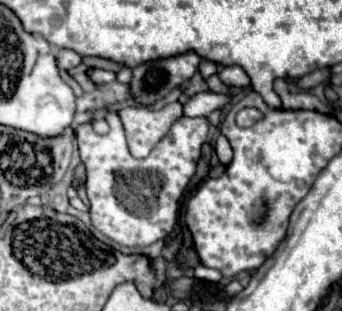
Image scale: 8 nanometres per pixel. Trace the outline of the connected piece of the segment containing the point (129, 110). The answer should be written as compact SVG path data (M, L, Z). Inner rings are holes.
M169 103L159 111L147 107L123 107L117 113L125 127L129 151L135 157L147 157L159 139L167 135L171 123L183 117L183 107L181 103Z

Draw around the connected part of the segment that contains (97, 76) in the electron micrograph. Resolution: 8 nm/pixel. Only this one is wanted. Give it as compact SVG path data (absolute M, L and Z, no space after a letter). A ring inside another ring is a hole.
M89 69L87 75L89 75L89 79L91 79L95 85L103 85L103 83L115 81L115 73L103 71L103 69Z

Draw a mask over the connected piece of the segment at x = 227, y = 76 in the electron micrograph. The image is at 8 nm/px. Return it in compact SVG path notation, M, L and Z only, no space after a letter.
M225 67L219 73L219 79L227 85L227 87L249 87L249 77L241 67Z

